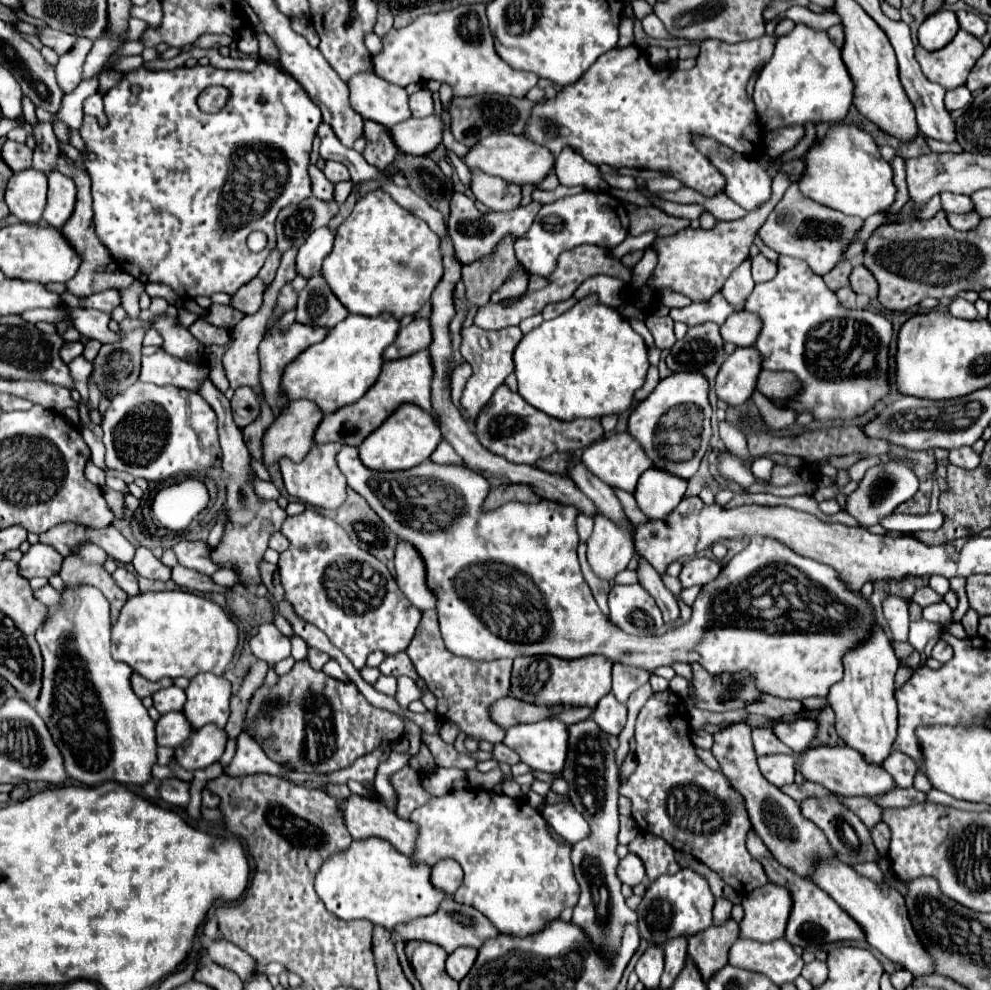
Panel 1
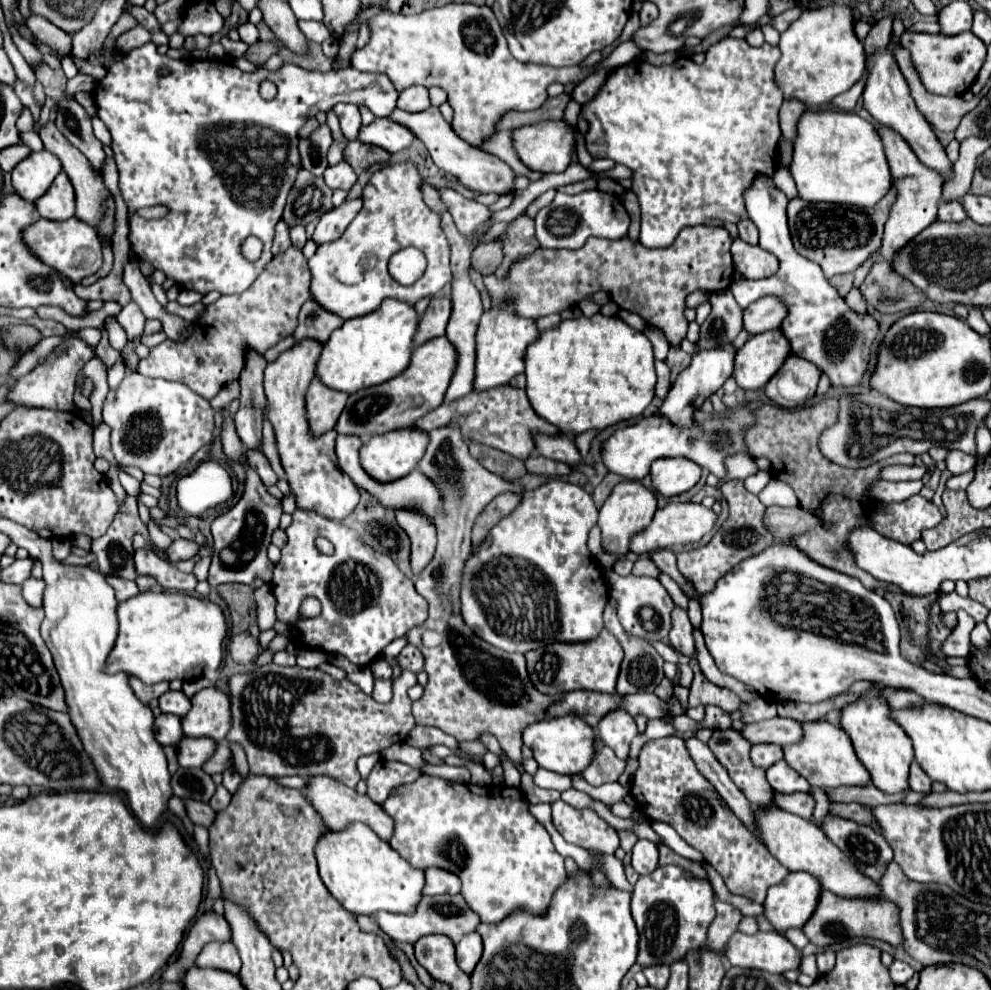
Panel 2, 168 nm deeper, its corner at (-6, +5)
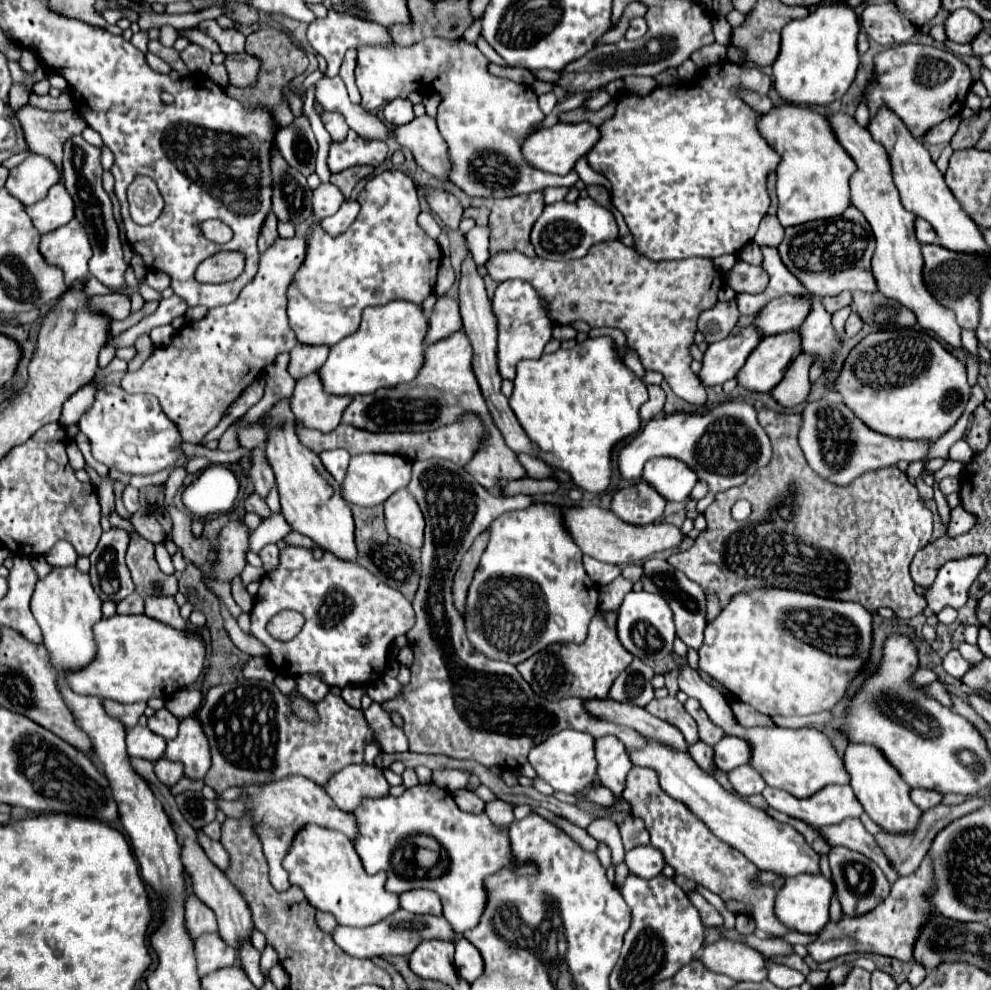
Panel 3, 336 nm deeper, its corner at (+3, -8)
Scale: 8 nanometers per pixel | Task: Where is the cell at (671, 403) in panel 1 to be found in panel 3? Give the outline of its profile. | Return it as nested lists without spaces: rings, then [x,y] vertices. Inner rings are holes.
[[[747,326],[739,336],[727,336],[725,340],[709,344],[699,370],[701,386],[713,388],[735,378],[737,370],[745,364],[747,354],[759,344],[759,340],[761,336]]]

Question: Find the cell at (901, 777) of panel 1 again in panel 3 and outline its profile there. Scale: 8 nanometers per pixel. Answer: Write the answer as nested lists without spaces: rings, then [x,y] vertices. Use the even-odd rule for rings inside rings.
[[[913,788],[911,790],[911,800],[925,812],[941,802],[941,794],[935,790],[923,790],[923,788]]]

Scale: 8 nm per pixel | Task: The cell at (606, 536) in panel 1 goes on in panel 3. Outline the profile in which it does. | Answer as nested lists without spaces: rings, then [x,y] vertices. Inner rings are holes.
[[[639,480],[627,488],[621,488],[611,498],[611,512],[627,524],[641,526],[661,518],[667,500],[661,498],[647,482]]]

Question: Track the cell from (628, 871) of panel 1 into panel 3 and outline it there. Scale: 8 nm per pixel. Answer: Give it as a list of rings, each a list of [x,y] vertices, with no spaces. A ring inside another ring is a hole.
[[[639,846],[625,854],[625,864],[631,874],[639,878],[653,878],[661,872],[665,860],[663,854],[653,846]]]

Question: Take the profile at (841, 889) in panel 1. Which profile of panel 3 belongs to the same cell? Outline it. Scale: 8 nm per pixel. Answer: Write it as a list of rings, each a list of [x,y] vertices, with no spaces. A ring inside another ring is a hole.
[[[651,740],[643,750],[631,752],[631,762],[635,766],[649,766],[657,772],[663,790],[681,800],[691,808],[697,818],[701,818],[719,840],[737,848],[745,858],[749,858],[759,870],[779,874],[781,878],[791,878],[797,874],[821,874],[819,854],[805,842],[805,838],[789,824],[781,824],[767,812],[743,802],[741,798],[729,794],[713,776],[705,774],[685,752],[673,752],[671,748]]]

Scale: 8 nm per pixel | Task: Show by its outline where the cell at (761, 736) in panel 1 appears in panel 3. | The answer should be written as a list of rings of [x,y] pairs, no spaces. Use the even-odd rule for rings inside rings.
[[[749,764],[739,766],[735,770],[729,772],[729,780],[733,784],[733,788],[743,794],[743,796],[751,796],[751,794],[761,794],[761,790],[767,786],[763,782],[763,776]]]

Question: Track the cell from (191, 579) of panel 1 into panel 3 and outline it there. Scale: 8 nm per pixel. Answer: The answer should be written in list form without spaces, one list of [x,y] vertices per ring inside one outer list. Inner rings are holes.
[[[173,596],[145,598],[145,614],[159,620],[159,622],[165,622],[173,628],[179,628],[179,630],[183,630],[187,626],[187,622],[179,614],[179,606]]]

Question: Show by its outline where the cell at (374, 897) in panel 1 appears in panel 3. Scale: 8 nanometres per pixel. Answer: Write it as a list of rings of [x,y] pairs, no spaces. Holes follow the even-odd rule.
[[[305,826],[297,834],[283,866],[289,872],[291,884],[301,886],[307,900],[317,910],[333,914],[339,926],[371,926],[399,910],[399,894],[391,894],[385,888],[387,874],[367,874],[351,840],[335,830]]]

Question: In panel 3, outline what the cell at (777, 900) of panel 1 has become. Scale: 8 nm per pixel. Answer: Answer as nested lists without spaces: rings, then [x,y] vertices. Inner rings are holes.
[[[799,874],[795,878],[787,878],[775,898],[775,916],[779,916],[779,922],[791,930],[797,930],[801,934],[817,934],[829,922],[831,894],[833,884],[821,874]]]

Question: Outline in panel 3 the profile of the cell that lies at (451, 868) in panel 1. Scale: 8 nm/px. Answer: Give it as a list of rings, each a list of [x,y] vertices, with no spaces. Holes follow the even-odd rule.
[[[409,890],[401,894],[401,908],[413,914],[435,914],[443,912],[443,904],[433,890]]]

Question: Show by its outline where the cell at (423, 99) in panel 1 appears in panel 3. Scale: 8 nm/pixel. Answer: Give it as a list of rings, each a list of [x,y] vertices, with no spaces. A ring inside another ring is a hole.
[[[393,100],[385,106],[385,122],[389,124],[395,124],[395,126],[401,126],[401,124],[407,124],[415,118],[413,114],[413,104],[409,100]]]

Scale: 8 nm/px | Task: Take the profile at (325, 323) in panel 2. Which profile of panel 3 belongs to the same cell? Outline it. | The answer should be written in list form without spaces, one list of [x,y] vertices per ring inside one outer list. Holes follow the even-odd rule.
[[[301,342],[295,344],[291,350],[291,362],[287,366],[293,378],[303,378],[307,374],[317,372],[329,354],[329,346],[303,346]]]

